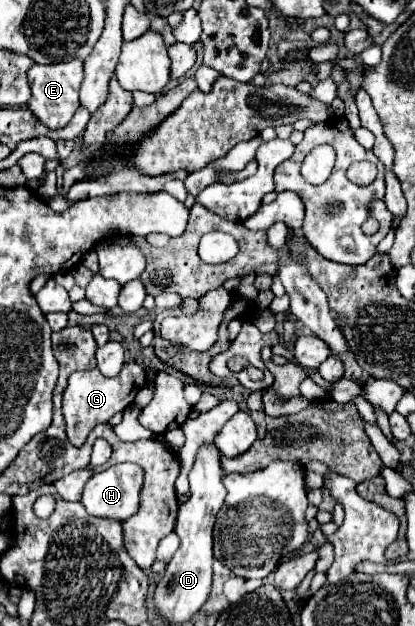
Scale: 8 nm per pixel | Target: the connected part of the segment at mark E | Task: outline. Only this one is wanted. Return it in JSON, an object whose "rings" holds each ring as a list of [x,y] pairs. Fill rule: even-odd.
{"rings":[[[70,60],[70,62],[58,62],[58,64],[34,64],[30,68],[28,74],[28,82],[30,82],[31,99],[28,107],[39,121],[50,128],[64,128],[70,118],[74,116],[74,112],[78,110],[80,102],[78,102],[78,90],[84,78],[84,62],[82,60]]]}

